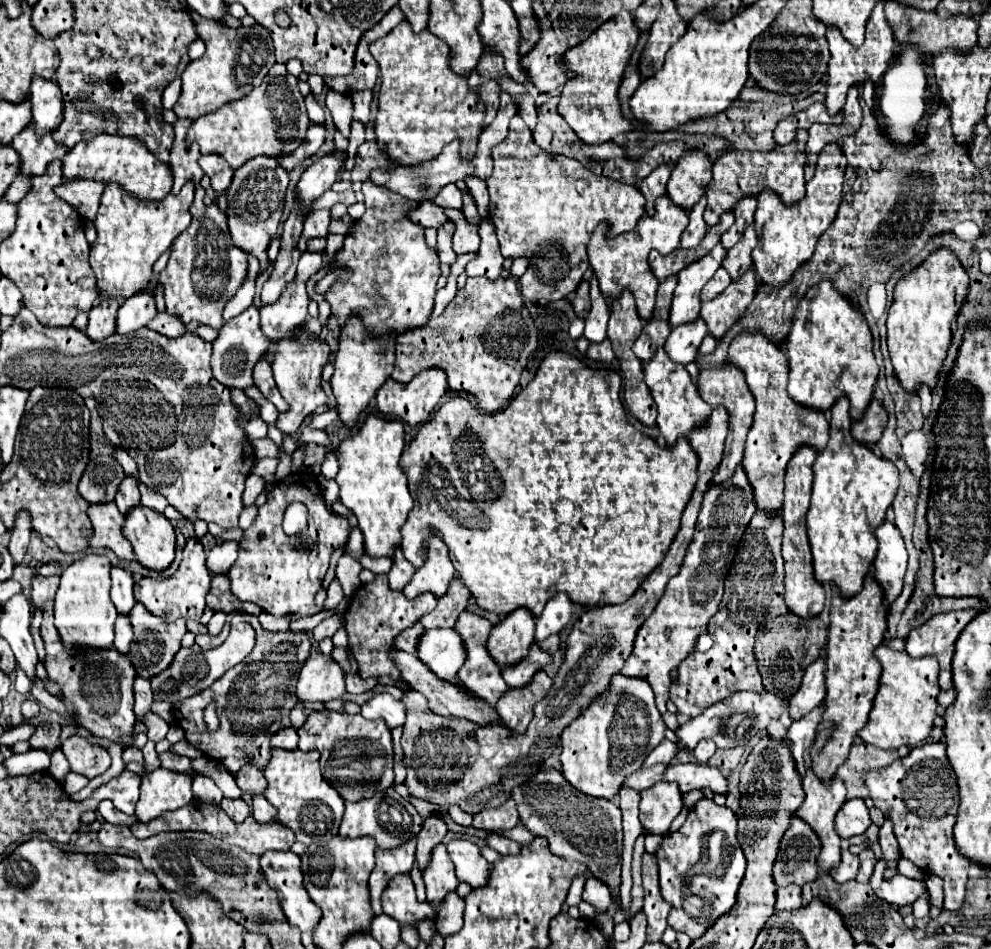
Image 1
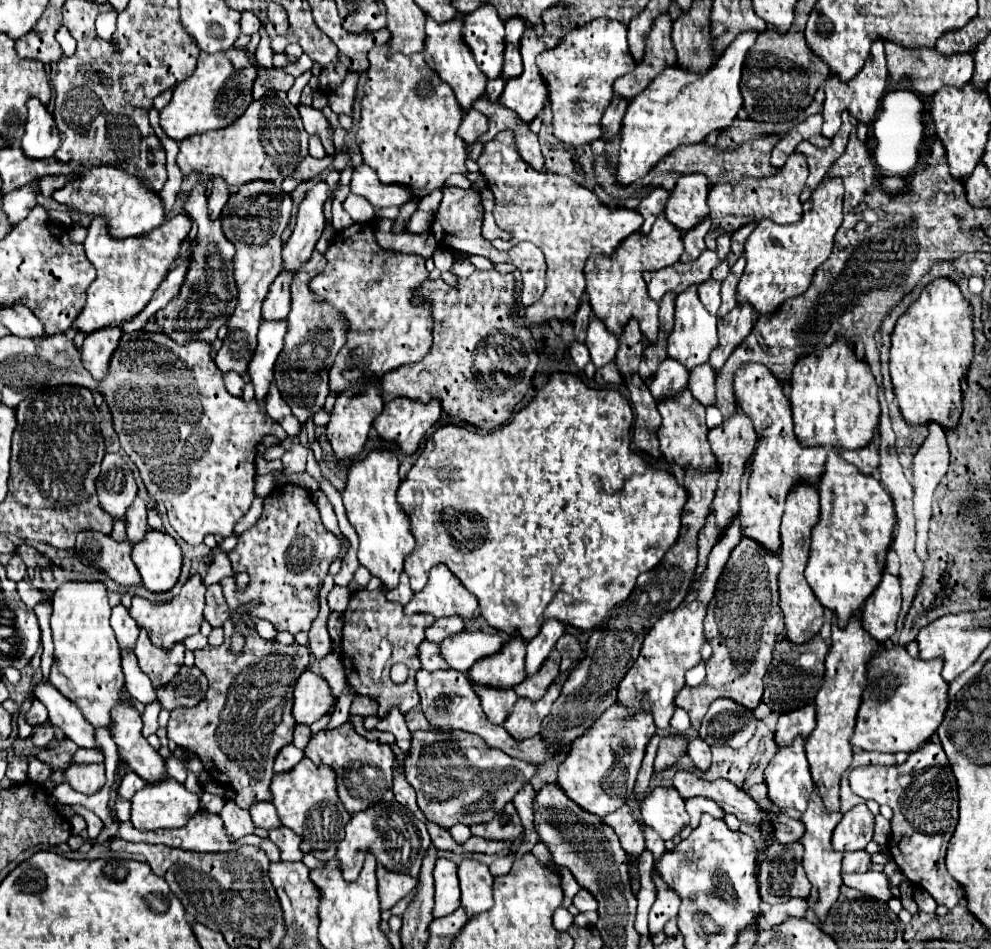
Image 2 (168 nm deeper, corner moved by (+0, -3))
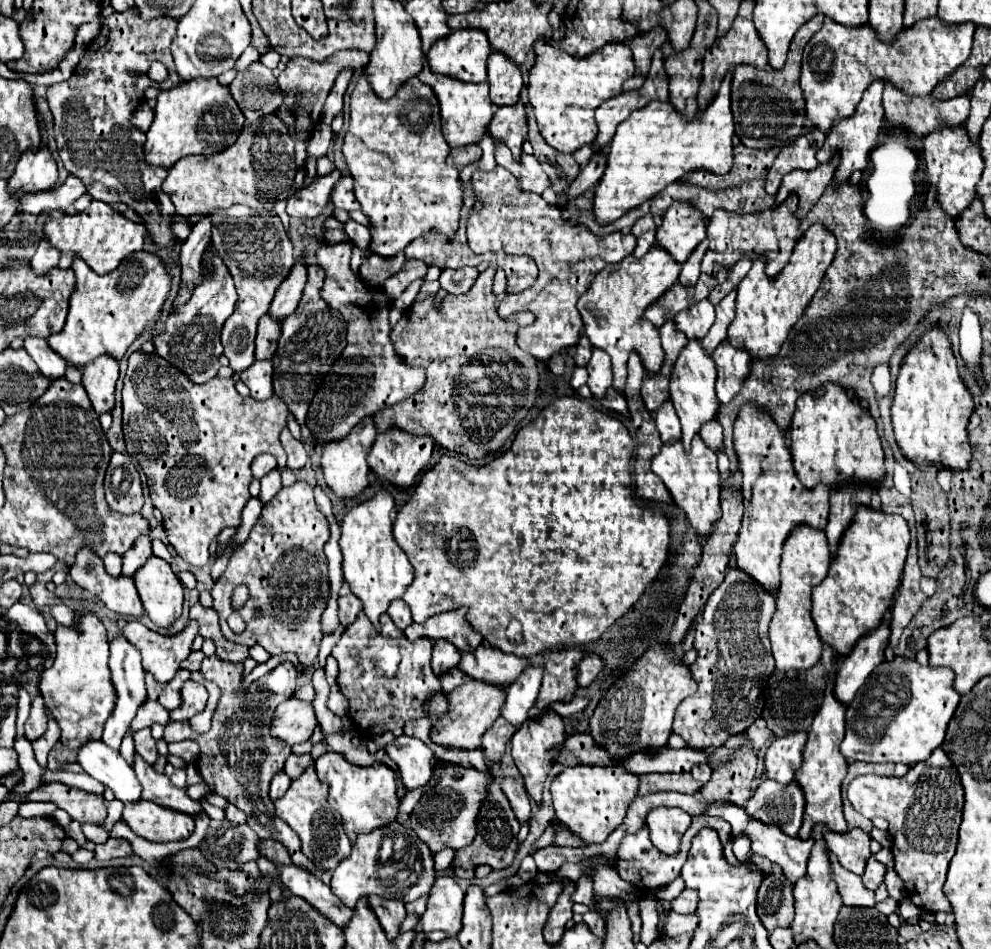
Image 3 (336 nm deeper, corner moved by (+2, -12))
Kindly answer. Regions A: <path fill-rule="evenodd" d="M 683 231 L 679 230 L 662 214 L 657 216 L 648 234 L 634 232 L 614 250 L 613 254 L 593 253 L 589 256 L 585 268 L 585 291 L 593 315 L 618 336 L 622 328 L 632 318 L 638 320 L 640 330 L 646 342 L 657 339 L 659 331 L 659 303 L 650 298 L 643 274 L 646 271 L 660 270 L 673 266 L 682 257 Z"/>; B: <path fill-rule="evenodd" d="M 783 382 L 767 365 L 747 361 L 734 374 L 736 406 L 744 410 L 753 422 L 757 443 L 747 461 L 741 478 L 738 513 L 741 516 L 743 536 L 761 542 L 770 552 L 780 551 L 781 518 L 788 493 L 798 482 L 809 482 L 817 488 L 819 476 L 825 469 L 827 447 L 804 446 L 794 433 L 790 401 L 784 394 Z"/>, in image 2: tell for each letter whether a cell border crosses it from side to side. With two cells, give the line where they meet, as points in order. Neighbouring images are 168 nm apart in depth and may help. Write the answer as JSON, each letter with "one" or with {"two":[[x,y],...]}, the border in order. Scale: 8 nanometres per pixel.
{"A":"one","B":"one"}

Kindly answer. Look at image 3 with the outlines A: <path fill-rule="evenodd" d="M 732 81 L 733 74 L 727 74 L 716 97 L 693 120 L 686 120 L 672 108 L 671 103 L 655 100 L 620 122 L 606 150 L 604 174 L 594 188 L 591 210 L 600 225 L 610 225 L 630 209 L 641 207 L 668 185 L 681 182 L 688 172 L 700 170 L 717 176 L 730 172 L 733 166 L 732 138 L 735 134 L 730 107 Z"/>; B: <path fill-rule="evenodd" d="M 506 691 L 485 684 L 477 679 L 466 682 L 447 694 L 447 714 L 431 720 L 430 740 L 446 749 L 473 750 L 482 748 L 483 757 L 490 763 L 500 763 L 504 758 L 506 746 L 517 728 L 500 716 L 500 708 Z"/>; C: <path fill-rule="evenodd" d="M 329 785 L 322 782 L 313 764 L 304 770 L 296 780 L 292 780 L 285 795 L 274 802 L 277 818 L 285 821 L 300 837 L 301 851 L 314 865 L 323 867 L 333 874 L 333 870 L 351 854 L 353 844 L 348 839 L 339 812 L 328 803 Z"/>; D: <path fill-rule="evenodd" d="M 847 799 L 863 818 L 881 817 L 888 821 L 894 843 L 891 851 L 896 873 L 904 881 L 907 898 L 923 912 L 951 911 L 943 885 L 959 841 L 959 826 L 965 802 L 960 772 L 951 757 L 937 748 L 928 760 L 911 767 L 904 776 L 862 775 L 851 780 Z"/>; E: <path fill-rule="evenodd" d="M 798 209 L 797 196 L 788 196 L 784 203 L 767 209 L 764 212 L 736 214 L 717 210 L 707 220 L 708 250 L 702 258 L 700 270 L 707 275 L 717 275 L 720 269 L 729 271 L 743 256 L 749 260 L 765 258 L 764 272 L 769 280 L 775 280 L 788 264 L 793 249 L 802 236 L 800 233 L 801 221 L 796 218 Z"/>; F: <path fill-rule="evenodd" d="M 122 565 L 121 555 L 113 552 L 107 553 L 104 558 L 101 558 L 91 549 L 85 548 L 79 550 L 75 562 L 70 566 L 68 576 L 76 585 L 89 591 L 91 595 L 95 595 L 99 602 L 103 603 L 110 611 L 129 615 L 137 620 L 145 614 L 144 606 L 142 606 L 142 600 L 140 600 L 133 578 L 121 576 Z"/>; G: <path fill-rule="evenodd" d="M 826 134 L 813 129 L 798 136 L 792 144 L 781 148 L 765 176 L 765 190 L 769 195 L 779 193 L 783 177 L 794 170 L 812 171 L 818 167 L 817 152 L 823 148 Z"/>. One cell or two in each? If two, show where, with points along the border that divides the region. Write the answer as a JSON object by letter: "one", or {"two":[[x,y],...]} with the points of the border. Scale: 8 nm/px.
{"A":"one","B":{"two":[[499,716],[483,733],[480,742],[481,747]]},"C":"one","D":"one","E":"one","F":{"two":[[102,558],[101,563],[103,567],[112,576],[120,576]]},"G":"one"}

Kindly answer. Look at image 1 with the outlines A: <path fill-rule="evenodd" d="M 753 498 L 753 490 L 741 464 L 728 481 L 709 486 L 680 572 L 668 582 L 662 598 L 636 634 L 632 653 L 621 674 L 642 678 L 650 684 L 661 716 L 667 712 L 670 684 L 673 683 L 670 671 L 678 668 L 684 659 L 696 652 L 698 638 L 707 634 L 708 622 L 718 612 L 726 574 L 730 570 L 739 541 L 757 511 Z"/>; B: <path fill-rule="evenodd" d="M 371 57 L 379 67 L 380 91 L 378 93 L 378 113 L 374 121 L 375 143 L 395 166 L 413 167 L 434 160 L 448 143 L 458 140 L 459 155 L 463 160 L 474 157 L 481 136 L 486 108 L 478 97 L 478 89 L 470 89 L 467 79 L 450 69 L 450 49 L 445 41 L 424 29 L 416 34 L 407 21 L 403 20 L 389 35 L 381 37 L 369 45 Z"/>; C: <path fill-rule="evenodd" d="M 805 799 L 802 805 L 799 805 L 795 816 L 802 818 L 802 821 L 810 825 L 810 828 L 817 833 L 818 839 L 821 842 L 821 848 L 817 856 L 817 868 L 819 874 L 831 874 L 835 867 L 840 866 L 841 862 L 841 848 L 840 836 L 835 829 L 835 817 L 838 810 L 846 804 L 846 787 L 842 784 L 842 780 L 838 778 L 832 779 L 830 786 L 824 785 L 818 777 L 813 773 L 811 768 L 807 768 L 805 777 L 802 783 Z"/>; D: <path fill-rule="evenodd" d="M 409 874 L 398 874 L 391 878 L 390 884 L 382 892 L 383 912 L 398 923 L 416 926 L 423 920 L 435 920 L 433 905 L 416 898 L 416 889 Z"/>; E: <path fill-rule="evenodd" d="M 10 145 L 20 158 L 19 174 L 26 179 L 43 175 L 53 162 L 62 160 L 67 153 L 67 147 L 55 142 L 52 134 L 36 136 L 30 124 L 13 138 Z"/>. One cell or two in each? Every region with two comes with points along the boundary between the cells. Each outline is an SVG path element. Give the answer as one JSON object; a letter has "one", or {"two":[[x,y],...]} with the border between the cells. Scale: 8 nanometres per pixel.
{"A":"one","B":"one","C":"one","D":"one","E":"one"}

